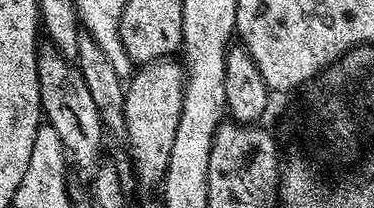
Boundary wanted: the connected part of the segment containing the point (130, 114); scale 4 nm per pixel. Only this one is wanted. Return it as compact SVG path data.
M164 58L144 64L130 77L125 88L125 126L127 127L126 147L131 147L131 164L135 167L135 176L151 188L162 185L167 174L169 154L173 154L173 138L177 138L177 124L181 122L183 110L183 86L185 83L185 68L178 59Z

